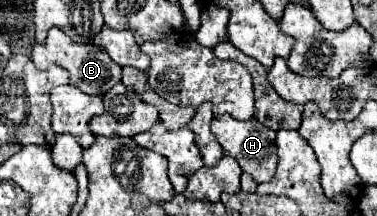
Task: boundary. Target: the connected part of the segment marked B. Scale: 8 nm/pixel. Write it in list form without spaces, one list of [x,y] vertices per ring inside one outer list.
[[[51,28],[47,42],[45,44],[35,44],[31,60],[35,62],[37,68],[47,70],[51,64],[57,64],[65,68],[71,74],[71,82],[75,88],[79,88],[85,94],[93,96],[103,96],[109,88],[113,88],[117,82],[121,82],[121,66],[117,66],[105,50],[99,50],[95,44],[77,44],[73,42],[65,32],[59,28]]]

